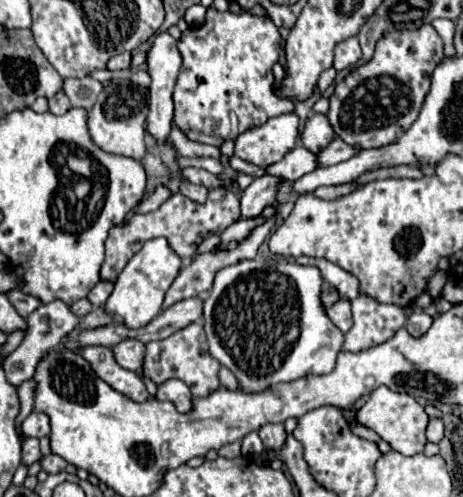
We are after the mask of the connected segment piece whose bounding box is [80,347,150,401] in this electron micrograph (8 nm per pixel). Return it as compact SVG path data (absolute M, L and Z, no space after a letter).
M86 347L80 351L80 355L92 365L94 373L106 381L114 391L130 397L132 401L148 401L150 393L142 381L140 375L122 369L110 347Z

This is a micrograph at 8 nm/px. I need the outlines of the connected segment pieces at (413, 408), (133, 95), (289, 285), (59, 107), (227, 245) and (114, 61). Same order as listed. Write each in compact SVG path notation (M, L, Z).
M378 387L370 393L368 401L356 411L356 421L372 431L376 431L394 451L402 455L416 455L426 445L426 425L428 415L424 413L422 405L416 403L414 397L408 393L394 393L388 387Z
M112 83L104 87L102 93L98 95L96 105L88 113L88 129L90 129L92 141L106 153L124 155L140 161L146 153L144 123L148 115L148 95L150 91L136 83Z
M252 259L220 269L210 295L204 301L204 331L210 345L210 355L236 375L242 389L252 393L310 373L330 373L334 369L336 355L342 349L344 335L326 317L320 303L320 285L322 277L316 267L302 267L296 263Z
M60 91L56 97L52 97L50 101L48 101L48 105L50 105L50 113L54 113L54 115L64 115L68 109L70 109L70 101L68 101L68 97Z
M270 205L268 209L264 209L264 213L260 217L254 217L254 219L238 219L236 223L232 223L224 233L222 233L222 239L220 239L220 245L222 249L232 249L238 241L242 241L256 225L260 225L260 221L264 221L264 217L268 217L268 213L276 213L274 205Z
M120 53L108 61L108 69L110 71L124 71L124 69L130 69L130 63L132 63L130 53Z

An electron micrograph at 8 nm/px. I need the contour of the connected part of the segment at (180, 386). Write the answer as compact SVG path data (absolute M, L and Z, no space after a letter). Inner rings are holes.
M180 379L164 381L158 385L158 391L156 391L158 401L172 401L176 405L176 409L180 409L180 413L186 413L188 409L192 409L190 397L192 397L192 393L190 393L188 385Z

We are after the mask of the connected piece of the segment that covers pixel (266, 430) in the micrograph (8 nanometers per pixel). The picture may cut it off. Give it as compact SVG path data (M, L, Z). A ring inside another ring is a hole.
M266 423L258 429L258 433L260 433L260 439L266 449L278 449L286 437L282 423Z

